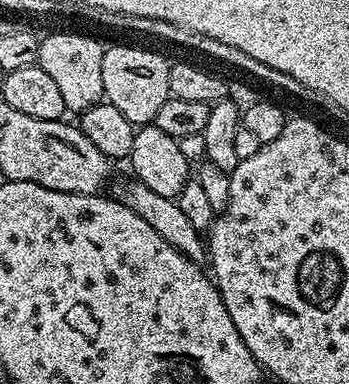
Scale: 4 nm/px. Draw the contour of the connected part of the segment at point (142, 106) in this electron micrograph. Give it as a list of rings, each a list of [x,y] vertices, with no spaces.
[[[108,46],[101,61],[104,100],[121,109],[121,113],[125,113],[125,117],[129,117],[131,123],[150,124],[157,109],[161,109],[161,105],[165,105],[165,101],[171,95],[170,72],[171,63],[163,60],[155,51],[146,51],[143,47]]]

